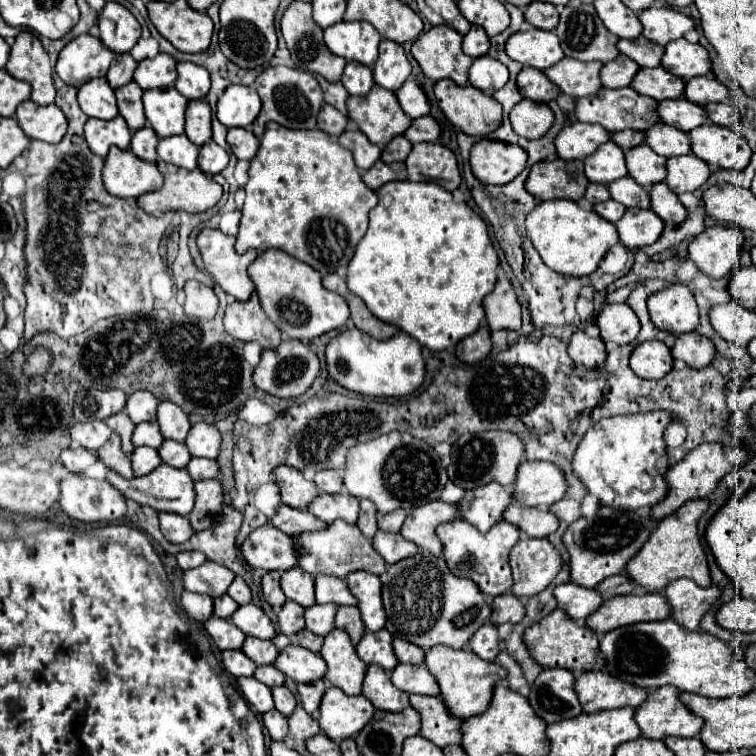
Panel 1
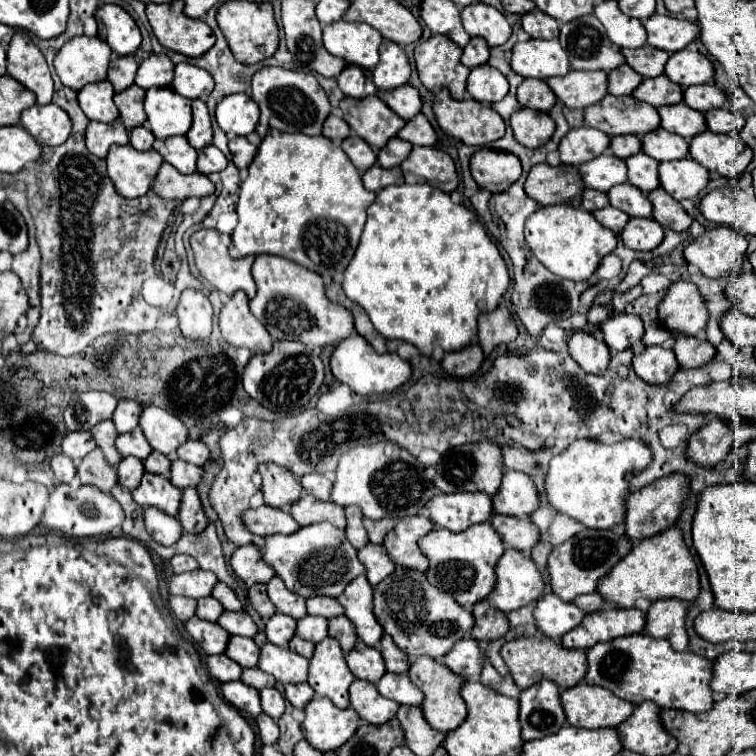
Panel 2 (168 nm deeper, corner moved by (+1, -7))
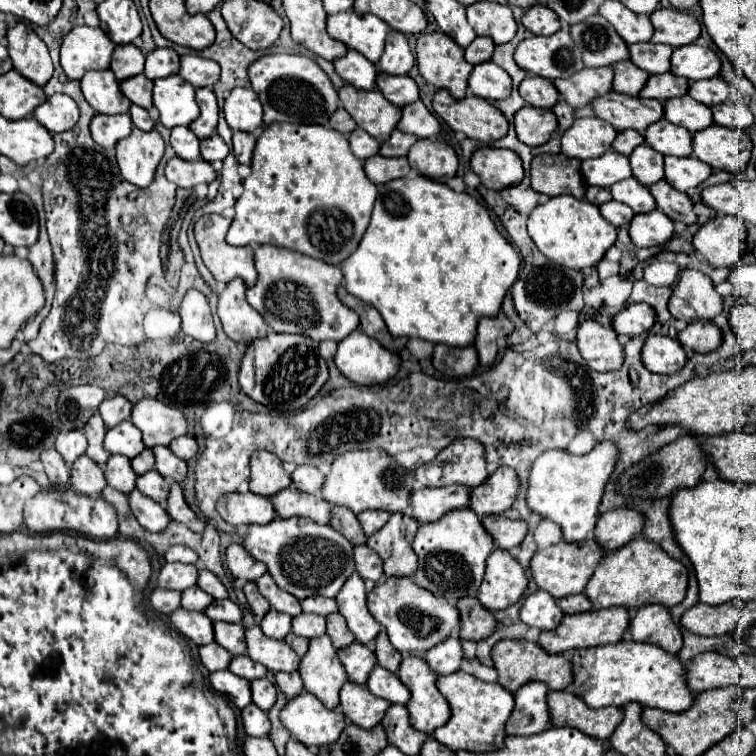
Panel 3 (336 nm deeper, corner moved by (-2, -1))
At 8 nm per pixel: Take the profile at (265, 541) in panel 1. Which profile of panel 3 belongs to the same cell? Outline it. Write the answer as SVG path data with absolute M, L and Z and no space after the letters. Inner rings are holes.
M232 544L226 550L226 560L228 560L228 568L232 572L234 578L242 578L242 580L252 580L256 582L264 572L266 566L262 562L256 562L242 544Z

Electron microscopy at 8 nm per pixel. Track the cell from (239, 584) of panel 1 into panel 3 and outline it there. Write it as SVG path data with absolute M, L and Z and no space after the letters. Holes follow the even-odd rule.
M200 570L200 578L198 578L198 586L208 592L210 596L214 596L216 600L224 600L228 598L228 590L226 586L210 572L210 570Z

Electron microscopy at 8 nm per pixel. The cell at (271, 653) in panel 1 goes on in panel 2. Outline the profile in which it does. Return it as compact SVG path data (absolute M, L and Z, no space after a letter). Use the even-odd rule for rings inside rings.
M231 636L225 654L243 668L253 668L259 660L257 644L253 642L253 638L243 638L243 636Z

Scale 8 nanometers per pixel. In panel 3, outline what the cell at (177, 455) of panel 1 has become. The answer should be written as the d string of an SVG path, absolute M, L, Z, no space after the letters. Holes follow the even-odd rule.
M146 448L142 454L132 458L132 468L136 470L136 474L144 474L144 472L154 470L154 464L156 464L156 458L150 448Z

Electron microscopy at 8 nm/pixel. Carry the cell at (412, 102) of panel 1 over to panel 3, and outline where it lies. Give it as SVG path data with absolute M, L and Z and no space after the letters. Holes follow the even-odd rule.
M378 74L376 78L378 90L386 96L386 100L394 100L392 104L398 108L404 108L412 102L416 102L418 96L418 86L410 76L400 76L400 78L388 78L388 74ZM412 100L412 102L408 102Z

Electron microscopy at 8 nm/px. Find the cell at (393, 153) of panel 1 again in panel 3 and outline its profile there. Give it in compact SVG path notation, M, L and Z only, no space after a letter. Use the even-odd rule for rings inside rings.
M394 130L392 136L380 146L380 154L386 158L398 158L398 156L406 156L410 146L416 142L418 138L412 134L404 134L400 130Z

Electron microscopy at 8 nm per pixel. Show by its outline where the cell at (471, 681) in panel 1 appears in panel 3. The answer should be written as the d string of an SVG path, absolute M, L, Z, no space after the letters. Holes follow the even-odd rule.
M408 656L402 660L398 676L412 692L406 704L412 726L428 734L444 726L450 718L450 704L438 690L438 676L428 668L428 662L420 656Z

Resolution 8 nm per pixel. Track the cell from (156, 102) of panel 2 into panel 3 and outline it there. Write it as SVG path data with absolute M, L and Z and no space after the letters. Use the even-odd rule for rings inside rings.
M178 74L154 80L154 106L166 128L192 124L200 110L194 100L194 88Z

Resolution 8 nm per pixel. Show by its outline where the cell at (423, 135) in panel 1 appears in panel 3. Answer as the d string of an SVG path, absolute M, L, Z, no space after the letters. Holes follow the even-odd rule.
M418 100L412 106L402 108L402 120L398 122L398 128L418 138L436 138L440 132L440 122L428 112L422 100Z

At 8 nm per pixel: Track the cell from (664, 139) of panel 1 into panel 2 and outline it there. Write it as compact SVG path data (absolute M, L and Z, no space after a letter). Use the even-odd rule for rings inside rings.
M657 128L643 136L643 152L659 162L667 160L681 160L689 154L689 144L685 138L671 134L663 128Z

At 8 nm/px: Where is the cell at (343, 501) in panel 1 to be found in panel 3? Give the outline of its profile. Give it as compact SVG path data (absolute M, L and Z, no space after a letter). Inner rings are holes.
M282 490L280 494L272 496L272 504L280 518L294 518L294 516L306 516L320 524L330 524L332 516L332 504L328 504L324 498L318 498L314 494L304 494L300 490Z

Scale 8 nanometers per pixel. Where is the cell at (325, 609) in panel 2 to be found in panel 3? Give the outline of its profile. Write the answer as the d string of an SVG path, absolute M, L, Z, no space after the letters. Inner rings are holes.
M312 596L312 598L304 598L304 600L302 600L302 610L304 610L304 612L314 612L314 614L328 616L328 614L332 614L332 612L338 612L338 604L336 604L334 598Z

